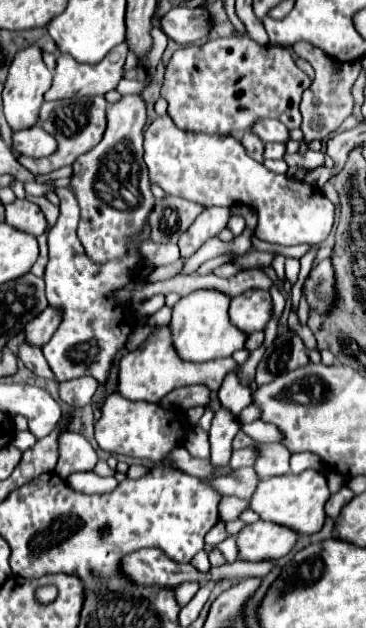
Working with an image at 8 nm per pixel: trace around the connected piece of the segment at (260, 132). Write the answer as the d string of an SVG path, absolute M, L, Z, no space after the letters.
M257 120L251 126L251 132L255 132L263 142L289 142L289 132L279 120Z

